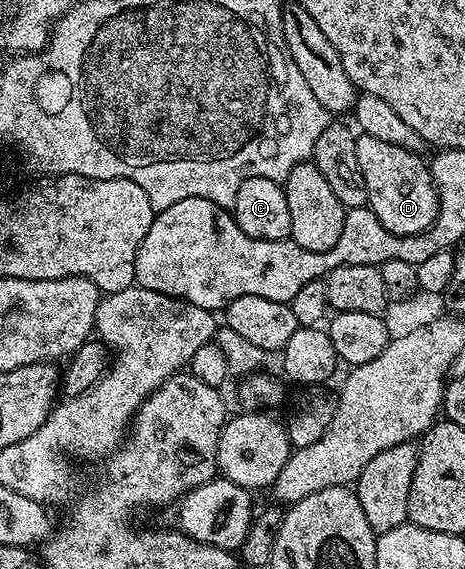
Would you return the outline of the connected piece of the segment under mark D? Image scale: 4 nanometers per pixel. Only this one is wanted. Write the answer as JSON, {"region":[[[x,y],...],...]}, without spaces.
{"region":[[[359,133],[356,137],[356,160],[360,160],[360,172],[364,172],[370,210],[380,220],[380,224],[384,224],[384,228],[388,228],[388,232],[396,236],[424,233],[437,219],[438,188],[434,186],[427,159],[422,159],[422,156],[403,146],[390,144],[388,140],[376,140],[376,136]]]}

